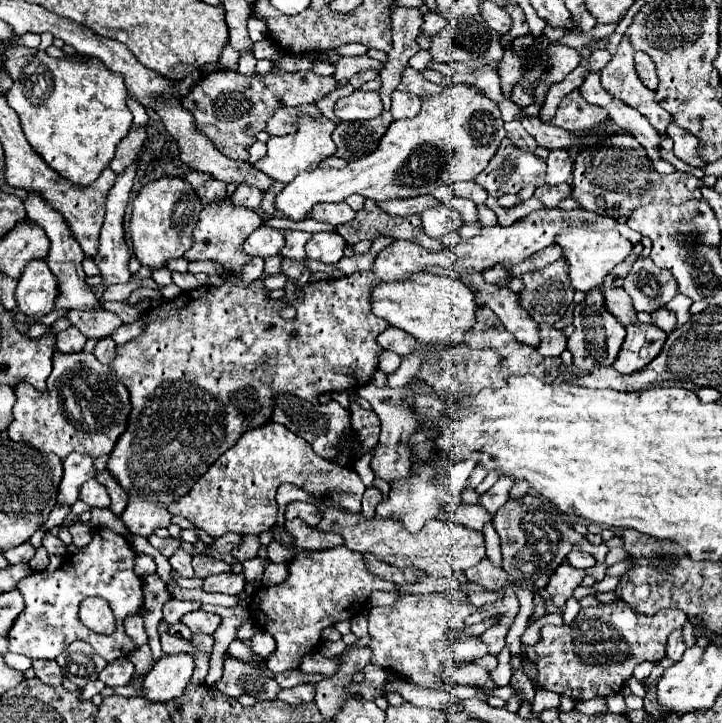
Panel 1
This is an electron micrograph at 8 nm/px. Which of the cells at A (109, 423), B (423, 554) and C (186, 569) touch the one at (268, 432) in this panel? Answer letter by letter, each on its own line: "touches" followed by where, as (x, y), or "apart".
A: apart
B: touches (311, 496)
C: apart

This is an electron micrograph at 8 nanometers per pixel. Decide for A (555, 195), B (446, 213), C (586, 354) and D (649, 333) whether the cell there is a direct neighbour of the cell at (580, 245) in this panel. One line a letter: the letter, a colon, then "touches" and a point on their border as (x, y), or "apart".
A: apart
B: apart
C: touches (592, 288)
D: apart

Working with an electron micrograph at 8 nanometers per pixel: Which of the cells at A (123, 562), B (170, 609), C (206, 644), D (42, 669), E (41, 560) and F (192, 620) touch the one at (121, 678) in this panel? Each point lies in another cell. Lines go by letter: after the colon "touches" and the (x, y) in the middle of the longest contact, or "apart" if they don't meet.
A: touches (117, 657)
B: apart
C: apart
D: apart
E: apart
F: apart

